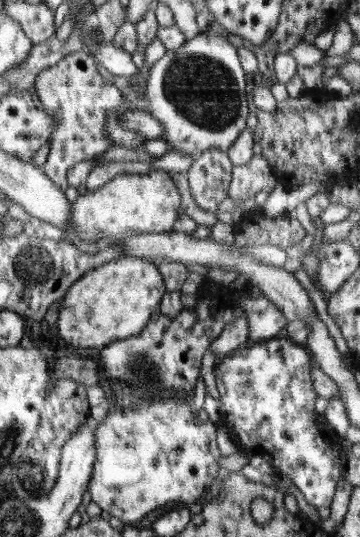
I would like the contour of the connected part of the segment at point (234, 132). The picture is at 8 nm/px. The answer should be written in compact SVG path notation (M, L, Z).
M199 33L153 64L146 89L148 112L163 126L161 139L179 153L199 156L210 149L227 152L245 131L247 90L235 48L226 38Z

